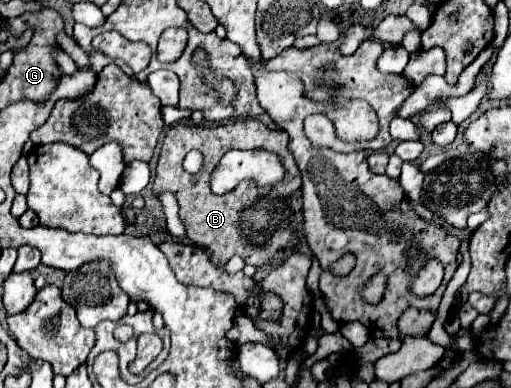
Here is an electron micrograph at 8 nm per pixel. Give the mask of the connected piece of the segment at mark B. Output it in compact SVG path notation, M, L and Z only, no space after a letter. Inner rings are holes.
M246 118L246 120L236 120L236 122L228 122L222 126L190 126L190 124L174 124L160 148L160 158L158 158L158 166L156 166L156 180L154 180L154 194L160 192L174 192L179 205L179 218L186 228L186 238L190 238L196 246L208 250L212 254L212 258L218 264L226 264L234 254L242 256L246 264L252 266L264 266L270 262L270 258L286 248L286 246L294 246L296 238L294 232L290 230L290 222L284 222L284 226L280 230L276 230L276 234L270 238L268 246L264 248L252 248L242 236L240 236L240 224L238 224L238 216L246 206L252 206L256 202L256 198L260 196L260 188L248 188L252 194L250 196L242 196L238 190L224 194L224 196L216 196L210 190L210 172L214 170L214 166L218 164L220 156L226 154L230 148L264 148L270 150L274 154L280 156L286 176L284 182L278 184L278 198L286 198L290 194L294 194L296 190L300 190L302 180L300 180L300 170L294 162L292 152L288 150L288 134L282 130L270 130L266 128L262 122L254 120L254 118ZM190 150L200 150L204 156L204 164L202 170L198 174L188 174L182 168L182 160Z

